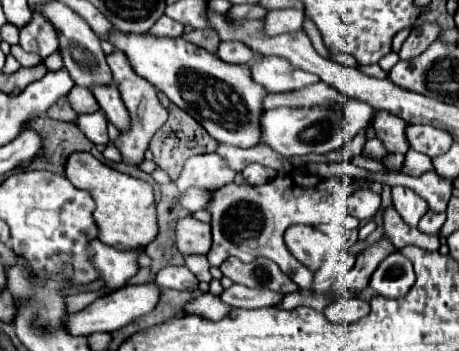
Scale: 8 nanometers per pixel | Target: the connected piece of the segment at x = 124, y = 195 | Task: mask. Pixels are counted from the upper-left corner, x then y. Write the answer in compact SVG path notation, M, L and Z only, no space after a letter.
M82 151L68 155L64 175L78 189L84 189L94 197L94 201L96 201L94 221L98 227L98 239L102 243L126 251L126 249L146 247L156 237L158 225L156 225L154 191L146 181L120 173L120 171L104 165L90 153L82 153Z

